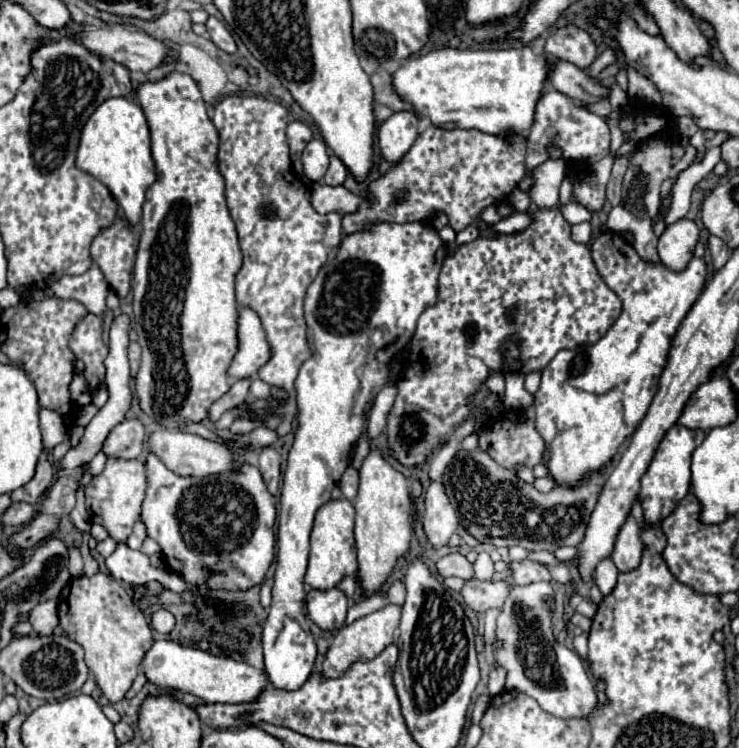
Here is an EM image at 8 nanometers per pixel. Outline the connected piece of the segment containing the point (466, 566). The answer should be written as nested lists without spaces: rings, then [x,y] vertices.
[[[451,553],[451,555],[441,557],[435,563],[435,571],[441,577],[451,577],[451,575],[461,577],[461,579],[473,577],[473,565],[461,553]]]

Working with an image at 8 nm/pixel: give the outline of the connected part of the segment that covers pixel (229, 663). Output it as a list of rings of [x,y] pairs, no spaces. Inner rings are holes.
[[[155,641],[151,649],[143,655],[143,671],[147,681],[155,683],[161,689],[175,689],[183,693],[191,693],[205,703],[241,703],[255,701],[259,693],[265,689],[267,675],[253,665],[239,663],[227,657],[215,657],[207,651],[185,647],[175,641]]]

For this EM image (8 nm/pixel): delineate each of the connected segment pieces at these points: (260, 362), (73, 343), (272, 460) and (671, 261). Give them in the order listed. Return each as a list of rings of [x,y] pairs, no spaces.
[[[239,307],[237,321],[239,347],[227,369],[227,375],[231,379],[249,379],[257,373],[259,367],[263,367],[269,361],[271,347],[267,343],[261,319],[253,309]]]
[[[87,313],[75,327],[69,339],[69,349],[85,363],[85,381],[91,393],[105,387],[105,367],[107,347],[101,339],[101,317]]]
[[[265,447],[259,455],[259,469],[269,493],[277,495],[281,483],[281,455],[273,447]]]
[[[681,219],[669,227],[659,239],[659,257],[671,271],[683,271],[693,257],[693,249],[699,241],[699,229],[693,221]]]

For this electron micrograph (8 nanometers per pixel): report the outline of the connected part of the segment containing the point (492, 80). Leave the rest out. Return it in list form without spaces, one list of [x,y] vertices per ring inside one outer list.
[[[511,47],[511,49],[487,49],[487,51],[459,51],[459,49],[437,49],[437,51],[429,51],[423,57],[413,57],[409,61],[405,61],[397,73],[393,73],[393,87],[395,91],[409,101],[411,105],[415,105],[415,111],[423,117],[429,117],[433,121],[433,125],[441,125],[443,129],[479,129],[483,133],[489,135],[509,135],[509,133],[527,133],[535,121],[535,105],[539,101],[539,97],[545,91],[545,83],[547,83],[547,75],[549,75],[549,57],[547,55],[535,55],[529,47]]]

